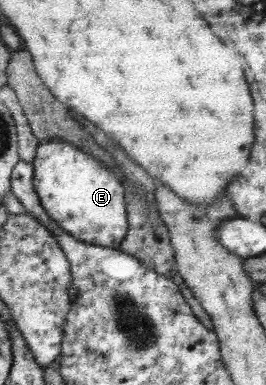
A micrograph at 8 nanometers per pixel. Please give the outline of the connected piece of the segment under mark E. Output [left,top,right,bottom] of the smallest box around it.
[34,138,128,248]

